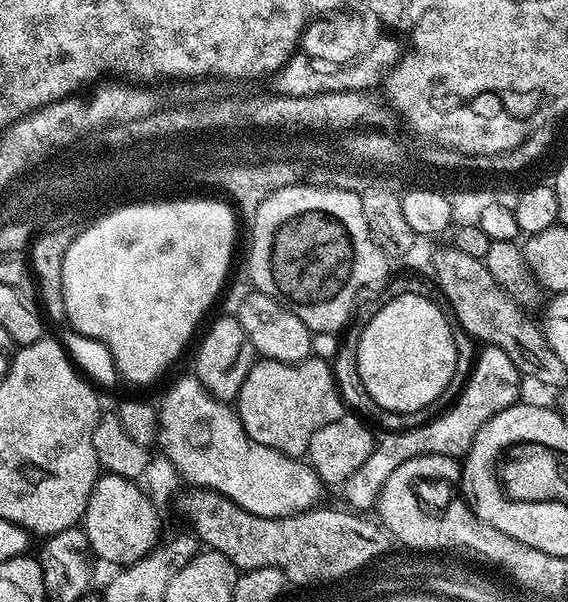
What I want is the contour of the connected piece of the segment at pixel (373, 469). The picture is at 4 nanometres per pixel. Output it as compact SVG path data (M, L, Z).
M484 345L474 358L468 382L459 390L460 398L441 417L436 417L433 421L428 419L412 428L400 427L397 433L388 433L384 438L381 436L374 451L370 451L370 459L366 459L366 463L362 463L358 471L354 471L354 475L346 484L356 487L356 491L380 492L389 475L410 459L426 455L463 458L470 451L478 431L482 431L484 424L494 419L494 415L506 411L521 400L520 384L520 372L518 367L514 367L510 355L493 345Z

